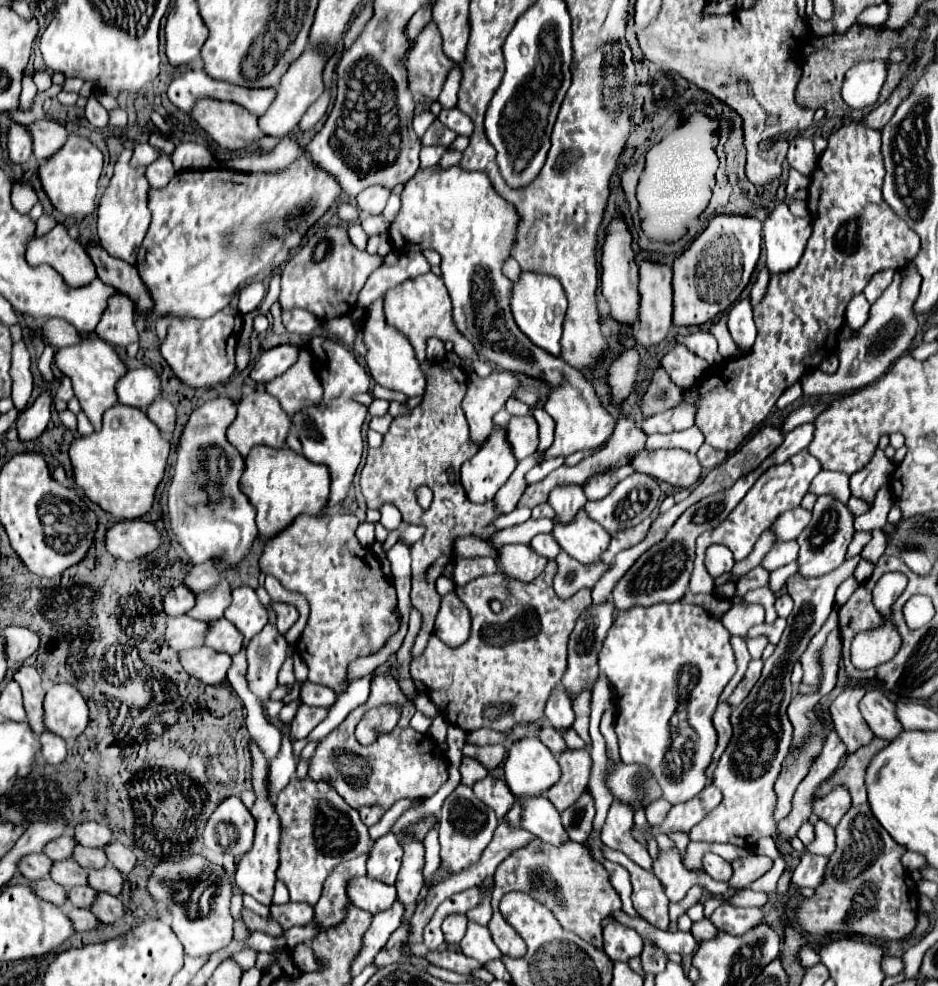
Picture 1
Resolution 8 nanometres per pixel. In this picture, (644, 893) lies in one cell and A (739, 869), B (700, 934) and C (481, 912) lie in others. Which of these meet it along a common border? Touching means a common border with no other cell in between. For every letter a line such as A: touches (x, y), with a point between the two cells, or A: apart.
A: apart
B: apart
C: apart

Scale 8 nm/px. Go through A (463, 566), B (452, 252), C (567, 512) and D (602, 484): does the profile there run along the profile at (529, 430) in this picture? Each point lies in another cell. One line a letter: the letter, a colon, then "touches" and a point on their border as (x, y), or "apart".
A: apart
B: touches (526, 457)
C: apart
D: apart

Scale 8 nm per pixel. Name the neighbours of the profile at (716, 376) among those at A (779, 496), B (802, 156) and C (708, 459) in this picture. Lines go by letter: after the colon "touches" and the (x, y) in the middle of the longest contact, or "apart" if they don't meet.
A: apart
B: touches (814, 166)
C: touches (716, 448)

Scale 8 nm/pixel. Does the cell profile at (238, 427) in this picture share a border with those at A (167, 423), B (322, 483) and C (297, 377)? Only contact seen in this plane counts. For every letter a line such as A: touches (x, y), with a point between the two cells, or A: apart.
A: apart
B: touches (264, 446)
C: touches (279, 402)

